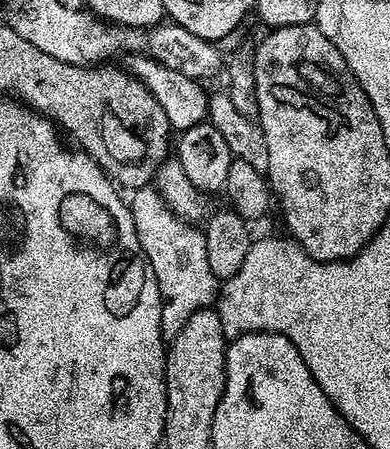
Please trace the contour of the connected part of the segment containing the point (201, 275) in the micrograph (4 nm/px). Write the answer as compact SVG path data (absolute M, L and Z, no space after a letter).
M148 185L134 190L129 199L129 206L134 224L137 226L142 251L157 277L158 291L162 297L162 335L165 339L172 339L181 331L182 326L193 313L214 304L218 299L221 283L210 268L202 230L187 220L177 217L165 205L158 188Z

